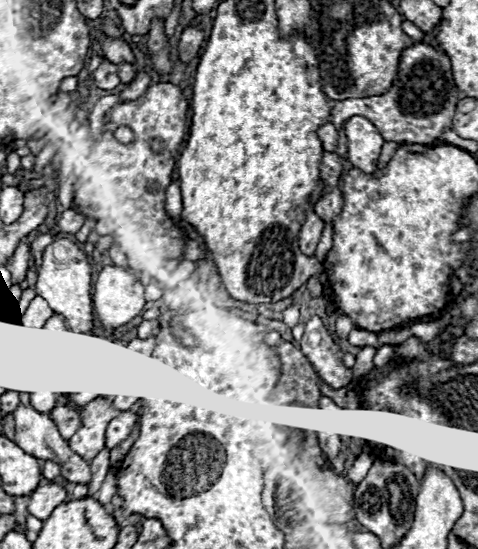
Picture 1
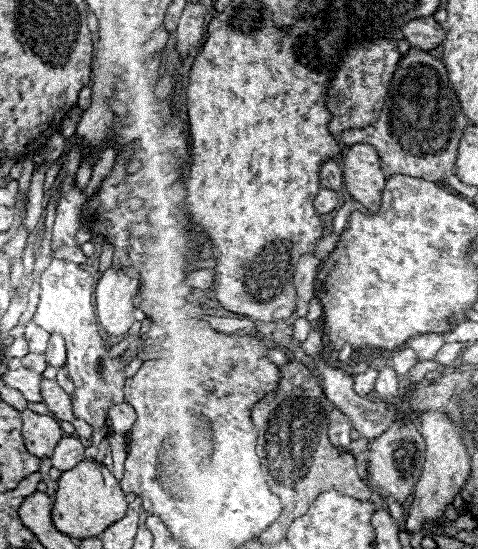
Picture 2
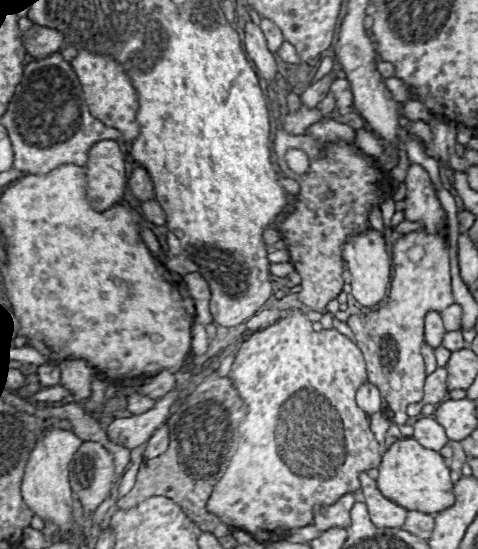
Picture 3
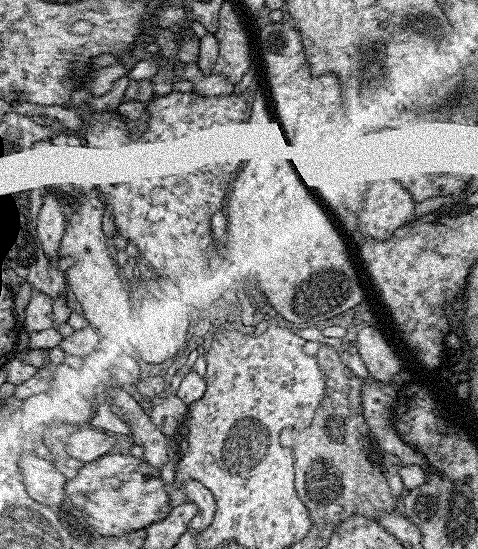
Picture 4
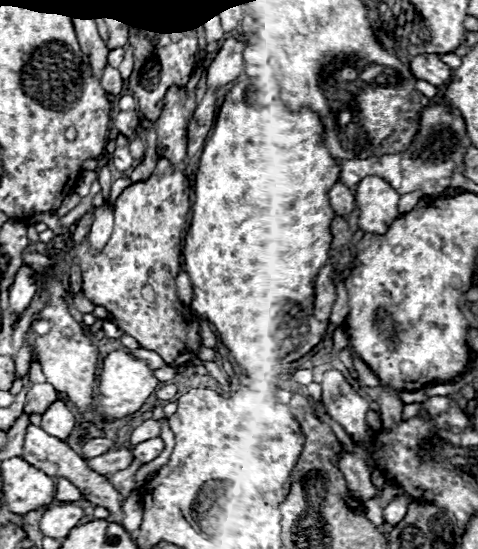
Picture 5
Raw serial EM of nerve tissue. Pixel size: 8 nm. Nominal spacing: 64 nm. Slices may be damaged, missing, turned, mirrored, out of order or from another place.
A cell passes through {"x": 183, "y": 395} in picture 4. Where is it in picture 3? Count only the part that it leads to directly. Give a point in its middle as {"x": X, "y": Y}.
{"x": 368, "y": 400}

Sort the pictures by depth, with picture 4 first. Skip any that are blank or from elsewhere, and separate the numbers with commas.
4, 5, 1, 2, 3

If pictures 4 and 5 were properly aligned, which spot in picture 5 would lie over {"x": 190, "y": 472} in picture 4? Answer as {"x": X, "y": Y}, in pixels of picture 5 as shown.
{"x": 158, "y": 527}

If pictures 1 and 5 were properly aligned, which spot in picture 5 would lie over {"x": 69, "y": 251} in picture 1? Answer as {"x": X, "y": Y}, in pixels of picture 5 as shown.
{"x": 78, "y": 333}

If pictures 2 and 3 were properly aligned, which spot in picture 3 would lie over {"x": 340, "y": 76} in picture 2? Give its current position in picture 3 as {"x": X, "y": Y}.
{"x": 127, "y": 72}

